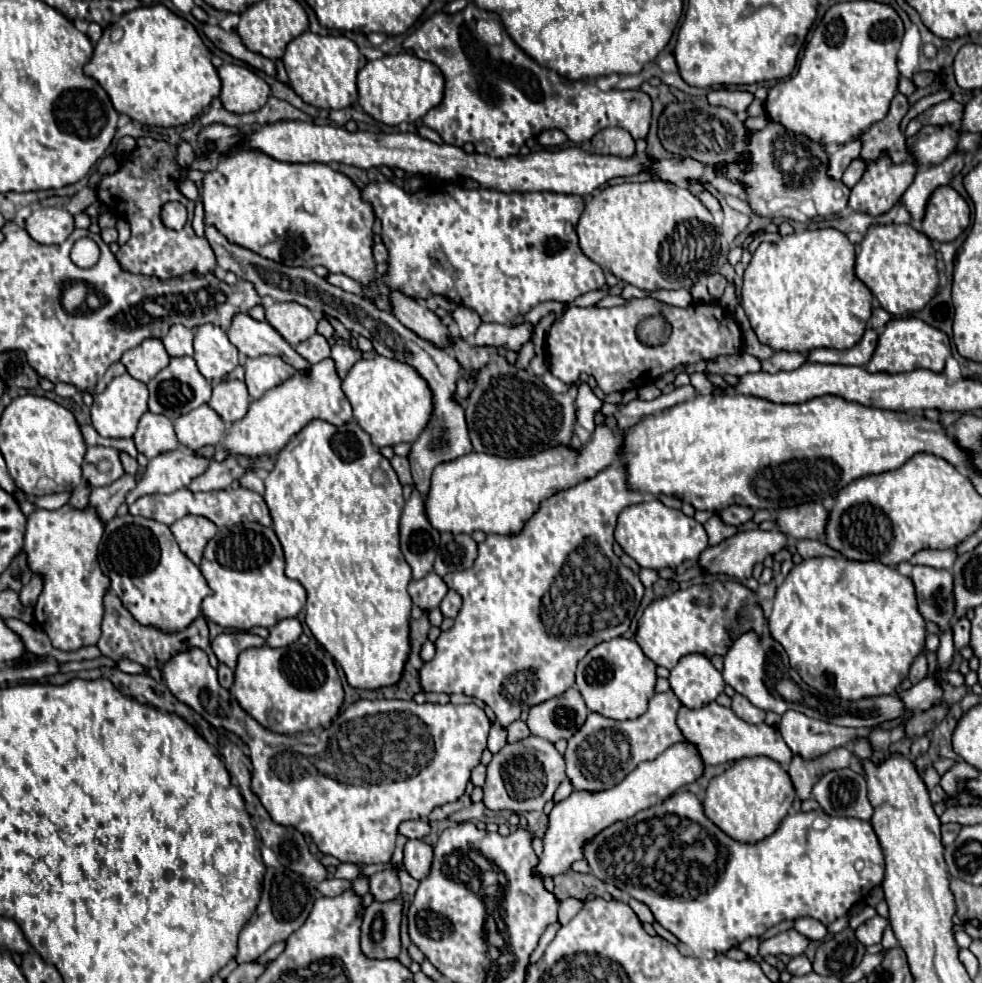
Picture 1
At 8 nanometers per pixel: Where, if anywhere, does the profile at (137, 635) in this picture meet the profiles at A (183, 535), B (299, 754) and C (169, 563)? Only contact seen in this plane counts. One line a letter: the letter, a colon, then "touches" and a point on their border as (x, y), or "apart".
A: apart
B: touches (182, 652)
C: touches (149, 625)

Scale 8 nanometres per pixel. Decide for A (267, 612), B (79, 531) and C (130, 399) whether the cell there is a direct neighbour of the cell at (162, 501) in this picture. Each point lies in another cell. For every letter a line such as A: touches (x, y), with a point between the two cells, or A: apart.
A: touches (246, 522)
B: apart
C: apart

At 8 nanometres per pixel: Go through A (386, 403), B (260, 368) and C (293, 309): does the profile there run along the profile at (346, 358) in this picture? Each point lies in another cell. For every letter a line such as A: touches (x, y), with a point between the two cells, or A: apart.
A: touches (350, 368)
B: apart
C: apart

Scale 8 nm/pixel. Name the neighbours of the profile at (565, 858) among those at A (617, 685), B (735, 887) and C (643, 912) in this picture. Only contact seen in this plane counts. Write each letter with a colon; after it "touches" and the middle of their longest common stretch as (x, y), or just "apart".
A: apart
B: touches (621, 821)
C: apart

